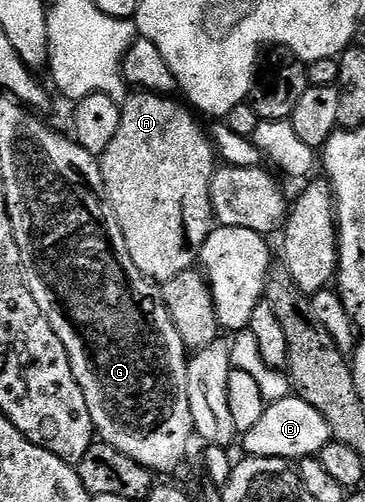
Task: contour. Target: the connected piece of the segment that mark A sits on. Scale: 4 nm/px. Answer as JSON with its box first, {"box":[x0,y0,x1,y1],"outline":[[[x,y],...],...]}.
{"box":[99,92,218,284],"outline":[[[152,92],[129,93],[120,107],[118,136],[114,136],[114,140],[110,140],[110,148],[106,148],[106,152],[99,155],[102,176],[106,184],[106,192],[112,202],[114,212],[118,216],[118,224],[122,224],[122,232],[126,236],[126,248],[130,248],[130,260],[134,260],[134,264],[138,264],[138,272],[142,272],[157,284],[174,280],[174,276],[178,276],[178,272],[186,272],[193,269],[200,257],[200,250],[204,247],[206,240],[210,236],[210,232],[214,229],[210,186],[212,178],[218,169],[216,147],[212,145],[212,139],[206,133],[206,130],[200,127],[199,120],[201,121],[201,119],[187,105],[181,104],[179,101],[176,103],[174,99],[175,97],[172,96],[157,96]]]}

